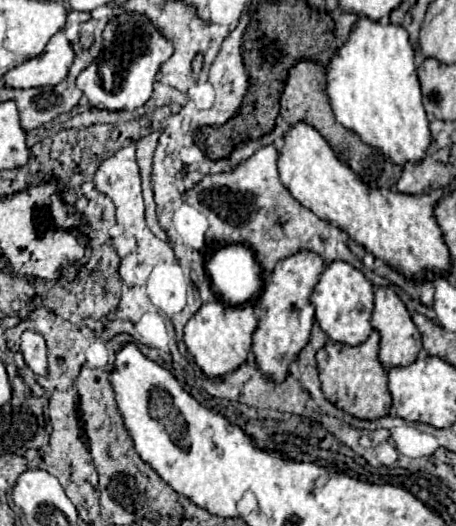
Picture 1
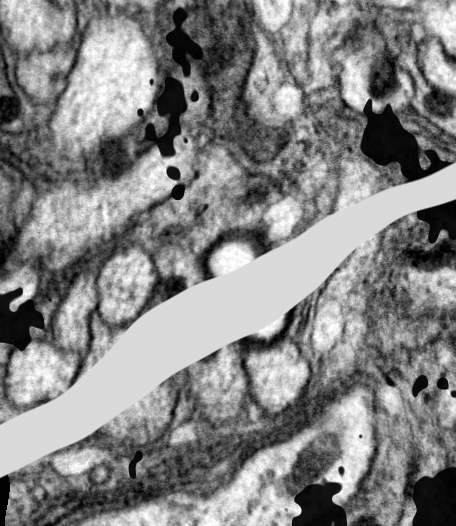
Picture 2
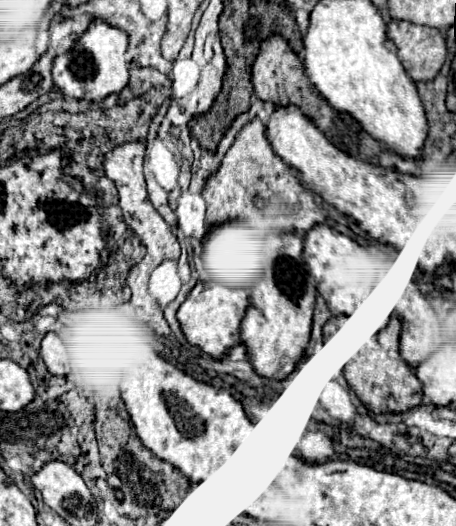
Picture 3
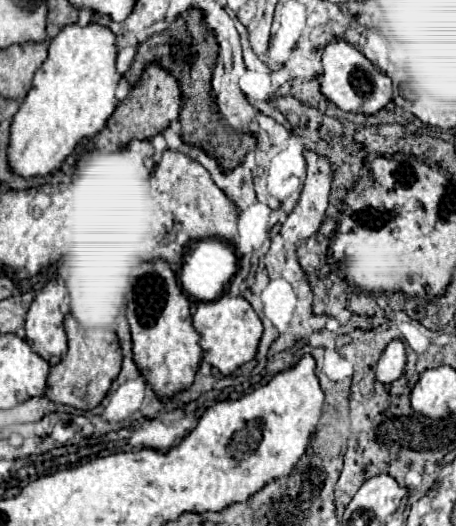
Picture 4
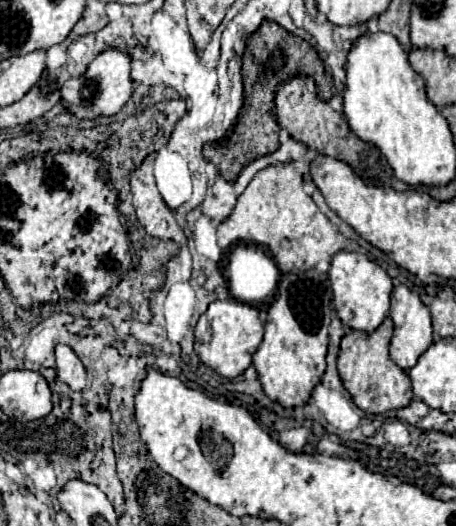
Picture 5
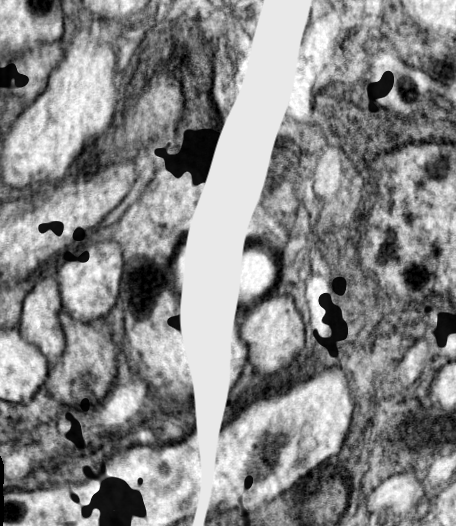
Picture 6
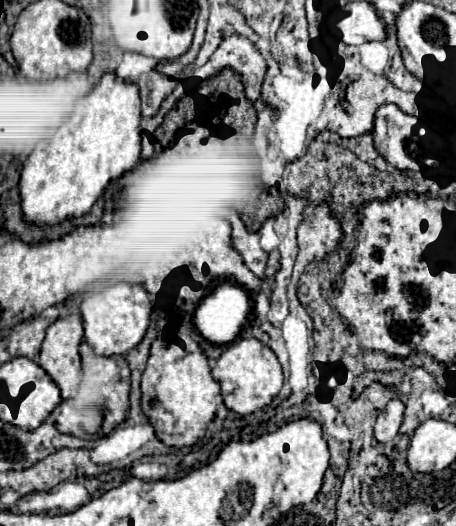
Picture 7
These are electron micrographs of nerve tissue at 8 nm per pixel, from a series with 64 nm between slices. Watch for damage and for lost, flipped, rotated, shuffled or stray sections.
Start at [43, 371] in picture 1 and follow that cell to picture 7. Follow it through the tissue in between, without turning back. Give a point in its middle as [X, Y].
[388, 425]

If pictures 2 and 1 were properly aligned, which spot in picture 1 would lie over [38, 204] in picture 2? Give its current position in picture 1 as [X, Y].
[440, 230]

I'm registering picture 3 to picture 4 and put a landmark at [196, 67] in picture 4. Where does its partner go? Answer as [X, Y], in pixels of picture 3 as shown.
[239, 51]

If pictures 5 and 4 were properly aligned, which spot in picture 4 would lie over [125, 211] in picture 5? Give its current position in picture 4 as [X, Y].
[330, 211]

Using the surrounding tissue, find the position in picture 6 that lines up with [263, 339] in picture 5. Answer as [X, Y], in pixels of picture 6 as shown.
[239, 333]

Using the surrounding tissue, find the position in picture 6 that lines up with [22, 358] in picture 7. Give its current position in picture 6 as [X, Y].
[2, 333]

